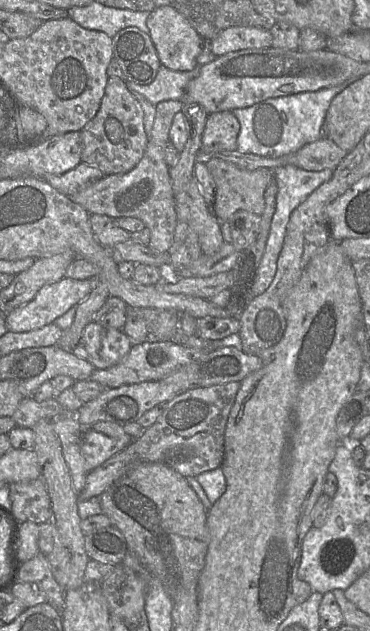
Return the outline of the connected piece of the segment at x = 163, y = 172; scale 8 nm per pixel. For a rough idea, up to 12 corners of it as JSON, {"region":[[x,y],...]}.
{"region":[[180,100],[156,105],[133,169],[68,196],[89,214],[140,219],[169,250],[178,221],[165,161]]}

